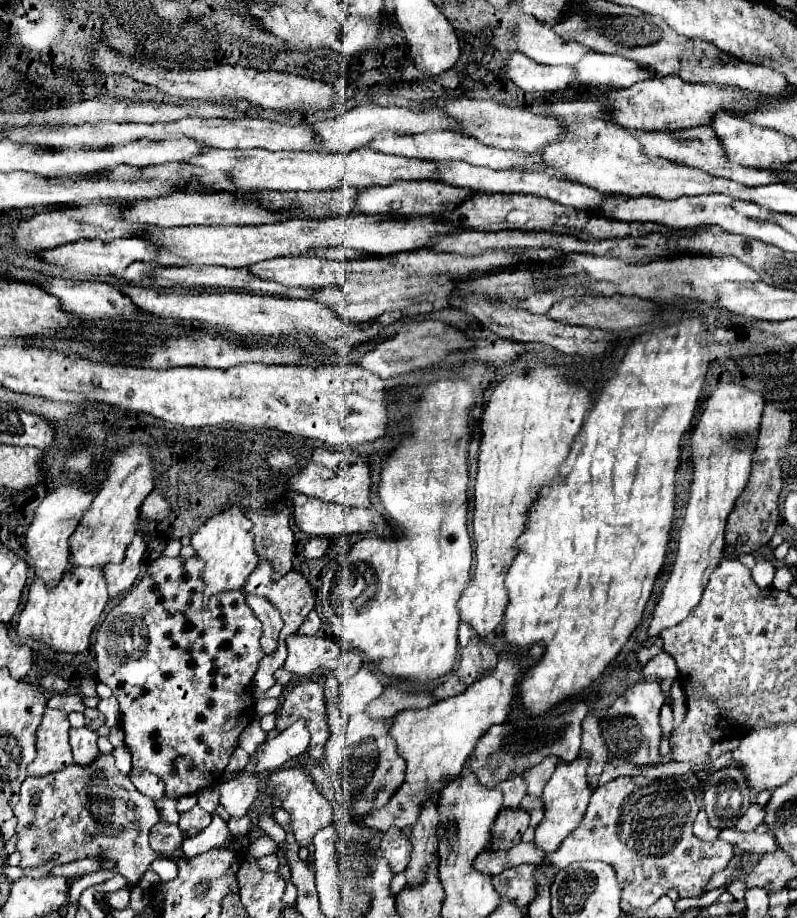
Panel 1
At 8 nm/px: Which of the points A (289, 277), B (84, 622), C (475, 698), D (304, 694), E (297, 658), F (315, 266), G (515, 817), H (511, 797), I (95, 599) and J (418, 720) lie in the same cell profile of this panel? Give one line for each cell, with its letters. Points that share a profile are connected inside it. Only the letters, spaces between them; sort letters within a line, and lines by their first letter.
A F
B I
C J
D
E
G
H

